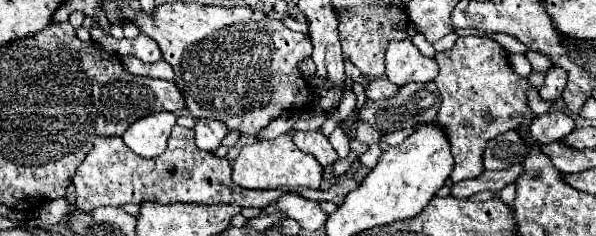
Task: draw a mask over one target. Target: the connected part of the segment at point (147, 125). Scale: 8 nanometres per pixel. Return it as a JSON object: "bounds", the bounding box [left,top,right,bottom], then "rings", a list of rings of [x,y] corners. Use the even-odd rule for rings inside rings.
{"bounds":[122,112,176,158],"rings":[[[172,112],[150,114],[134,122],[122,136],[124,144],[142,158],[156,158],[166,150],[168,136],[176,124],[176,116]]]}

